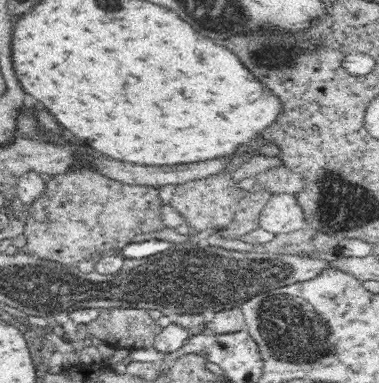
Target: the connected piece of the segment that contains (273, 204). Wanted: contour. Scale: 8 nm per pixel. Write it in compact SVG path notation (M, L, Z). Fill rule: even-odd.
M293 194L272 195L261 209L259 226L274 235L288 234L307 227L305 214Z

